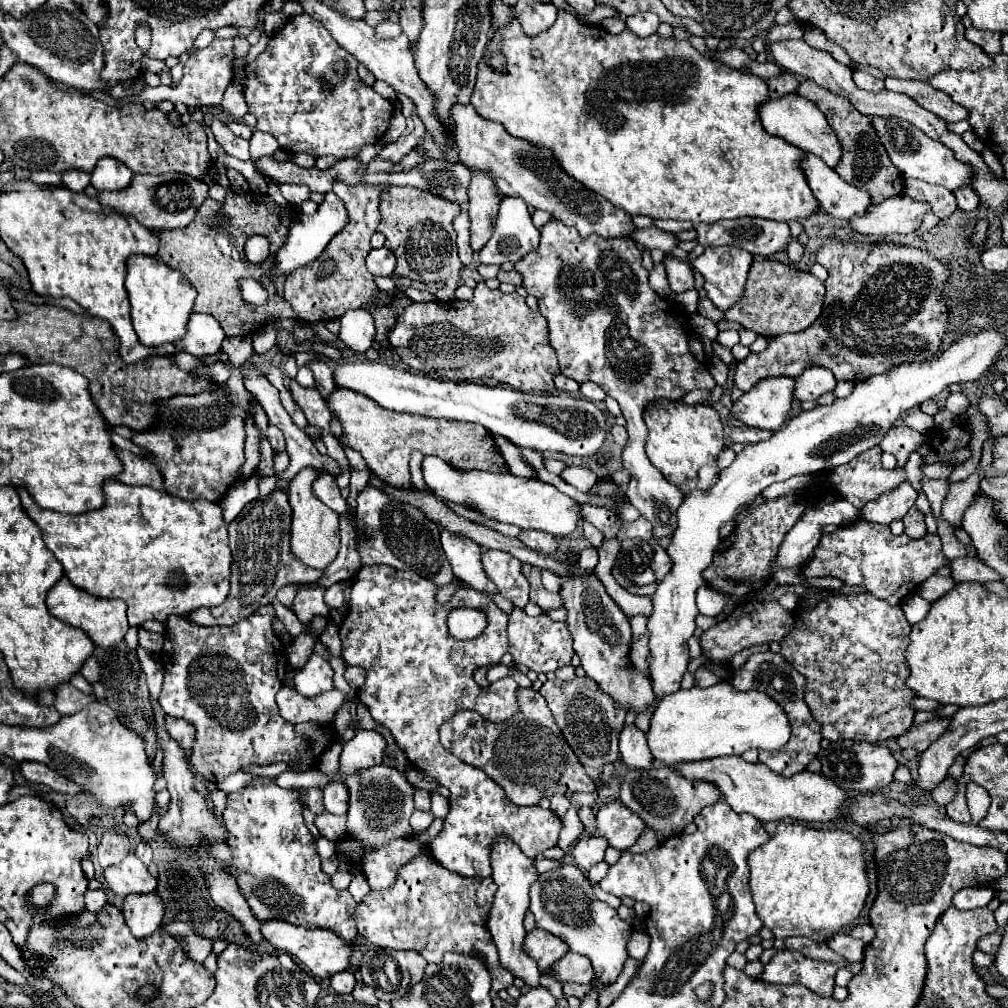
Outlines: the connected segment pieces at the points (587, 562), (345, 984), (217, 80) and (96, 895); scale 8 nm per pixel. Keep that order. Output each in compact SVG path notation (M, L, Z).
M593 547L589 549L583 549L579 557L579 571L585 573L585 571L593 571L597 565L597 551Z
M341 971L341 973L335 973L331 977L331 987L335 989L335 993L351 993L353 987L355 987L355 975L353 971Z
M213 39L209 47L205 49L197 49L195 53L189 55L189 61L185 63L183 67L183 79L179 85L175 87L165 87L165 85L159 85L159 87L145 87L145 93L141 93L141 101L153 101L153 103L159 103L159 101L165 101L169 99L171 103L185 103L187 107L217 107L221 103L221 97L231 81L231 75L233 75L233 39Z
M97 889L97 891L87 891L85 893L85 903L87 903L87 909L91 911L91 913L99 913L103 907L105 907L105 903L107 903L107 897L105 897L105 891L103 889Z

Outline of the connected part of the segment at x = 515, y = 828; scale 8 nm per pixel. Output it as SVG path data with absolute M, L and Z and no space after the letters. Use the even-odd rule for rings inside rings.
M367 565L357 571L353 577L353 589L351 589L351 609L347 617L341 623L339 637L343 645L343 659L347 665L361 665L367 671L365 685L361 687L361 701L369 709L371 717L385 725L399 749L407 755L409 763L415 769L421 769L423 773L437 779L443 787L451 791L449 797L449 815L445 817L443 831L431 841L429 849L431 855L441 861L443 867L449 871L463 875L463 877L489 877L491 875L491 861L489 861L489 849L491 843L499 835L511 837L521 851L525 851L529 857L537 857L549 847L557 845L557 837L561 831L561 821L551 809L541 809L539 805L531 807L519 807L515 805L505 791L481 769L467 765L463 761L453 757L447 749L443 749L439 741L439 727L449 721L457 711L477 711L485 721L489 723L505 723L511 717L519 713L517 705L517 689L519 685L510 678L504 677L489 687L479 687L473 679L473 671L479 667L491 667L499 663L499 659L508 651L507 638L508 616L495 603L491 603L483 593L477 593L475 589L459 587L451 601L439 603L437 601L437 585L433 585L429 579L413 573L413 571L397 571L387 565ZM453 607L485 607L489 617L489 627L481 637L471 641L461 641L449 635L447 631L447 615Z

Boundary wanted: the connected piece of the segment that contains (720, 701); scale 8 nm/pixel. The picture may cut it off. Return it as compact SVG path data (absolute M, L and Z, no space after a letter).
M721 681L721 683L717 683L717 685L713 685L713 687L707 687L707 689L701 689L701 687L691 687L691 689L687 689L687 691L685 691L685 689L679 689L677 693L661 699L659 705L657 705L657 709L655 709L655 713L653 713L653 717L651 717L651 727L649 727L649 731L647 731L647 741L649 741L649 749L653 751L653 757L659 759L661 763L667 763L667 765L679 763L679 761L713 759L713 757L721 757L721 755L741 755L741 753L745 753L747 749L779 751L779 749L789 741L789 737L791 737L789 717L787 717L787 713L785 713L769 695L765 695L765 693L761 693L761 691L755 691L755 689L751 689L749 693L747 693L747 691L737 691L737 689L735 689L731 683L727 683L727 681Z

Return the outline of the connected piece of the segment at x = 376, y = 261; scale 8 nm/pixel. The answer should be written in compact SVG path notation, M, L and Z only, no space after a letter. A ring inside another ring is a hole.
M381 247L381 249L371 249L371 253L367 255L367 269L373 275L379 277L393 277L395 275L395 257L389 249Z

